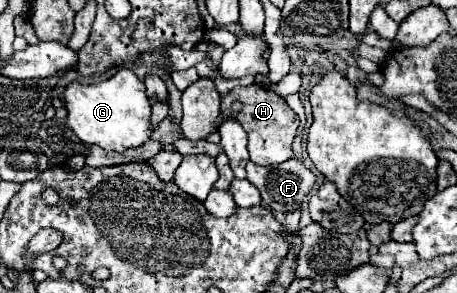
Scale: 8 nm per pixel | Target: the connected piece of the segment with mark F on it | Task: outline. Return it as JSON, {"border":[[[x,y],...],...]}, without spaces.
{"border":[[[289,159],[271,167],[261,167],[249,161],[247,179],[259,189],[263,203],[279,213],[305,209],[309,193],[315,187],[315,175],[301,159]]]}

